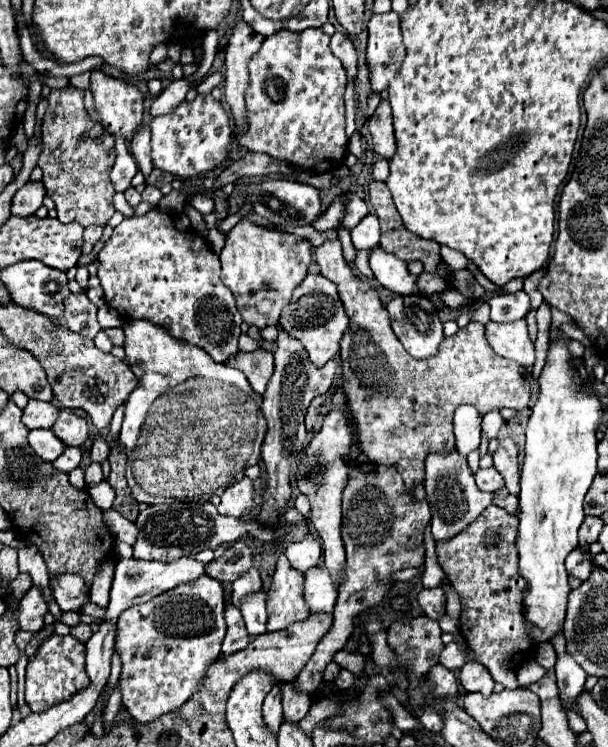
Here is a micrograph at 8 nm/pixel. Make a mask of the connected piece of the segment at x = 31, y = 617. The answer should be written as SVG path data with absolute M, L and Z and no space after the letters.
M32 587L22 599L20 599L20 605L16 607L16 613L14 613L14 619L18 621L20 629L24 631L30 631L30 633L38 633L42 631L44 627L44 615L46 615L48 607L46 607L46 601L42 599L40 595L40 589Z

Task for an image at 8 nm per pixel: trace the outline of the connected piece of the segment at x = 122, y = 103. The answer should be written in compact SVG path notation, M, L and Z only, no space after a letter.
M92 71L90 91L100 125L112 137L130 139L142 129L144 95L136 87L102 71Z

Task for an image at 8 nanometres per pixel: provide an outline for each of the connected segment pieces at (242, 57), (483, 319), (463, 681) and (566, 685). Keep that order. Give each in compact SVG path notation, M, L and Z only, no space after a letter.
M236 23L228 47L226 47L226 79L224 79L224 95L230 105L230 115L234 119L234 137L242 137L248 129L246 123L246 103L244 93L248 89L248 63L252 55L262 47L264 35L256 33L248 23Z
M484 295L484 301L482 305L478 307L478 311L472 315L472 321L478 321L482 325L488 325L490 323L490 305L488 305L488 295Z
M470 661L466 663L462 669L460 669L460 677L458 677L462 689L466 693L472 693L472 691L478 691L482 695L490 695L494 691L494 681L488 673L488 669L476 661Z
M558 651L558 661L556 661L556 681L558 681L558 691L564 703L572 703L580 689L584 689L586 673L568 657L566 651Z

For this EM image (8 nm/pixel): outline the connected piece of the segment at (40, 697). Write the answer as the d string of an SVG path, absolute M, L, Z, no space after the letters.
M56 635L50 637L48 641L44 641L36 655L30 657L28 665L26 665L26 693L24 699L28 703L28 707L32 709L32 713L40 713L50 709L52 705L64 703L68 701L74 693L86 689L90 685L90 679L86 675L84 669L84 643L74 639L72 635Z

